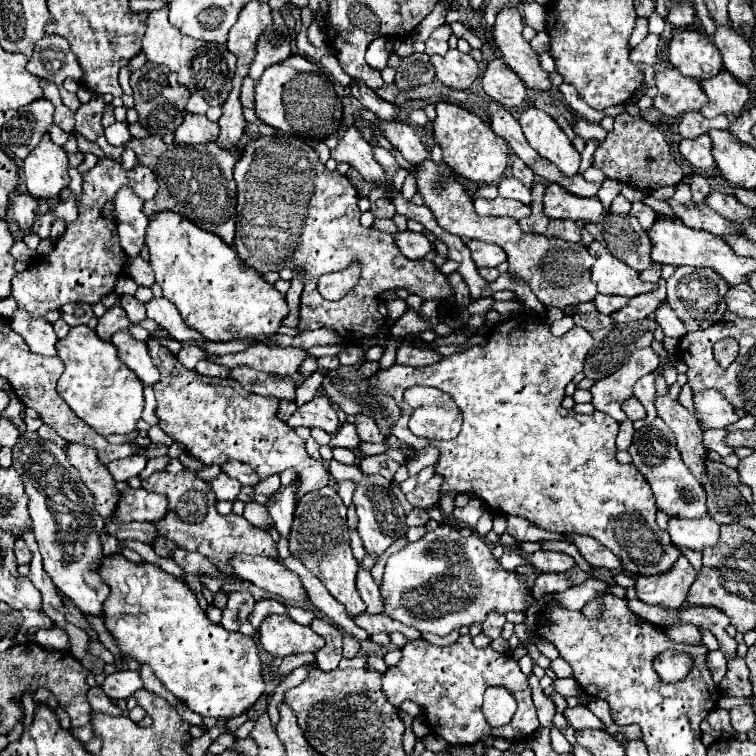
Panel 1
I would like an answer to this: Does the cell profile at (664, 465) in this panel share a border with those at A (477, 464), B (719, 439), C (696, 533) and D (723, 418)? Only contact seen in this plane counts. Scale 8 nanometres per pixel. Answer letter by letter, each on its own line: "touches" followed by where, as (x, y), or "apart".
A: touches (648, 484)
B: apart
C: touches (688, 518)
D: apart

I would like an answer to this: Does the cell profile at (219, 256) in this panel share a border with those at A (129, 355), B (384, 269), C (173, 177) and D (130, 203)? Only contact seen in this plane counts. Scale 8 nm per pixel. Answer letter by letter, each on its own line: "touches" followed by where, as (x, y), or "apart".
A: apart
B: touches (244, 261)
C: touches (194, 223)
D: touches (145, 230)

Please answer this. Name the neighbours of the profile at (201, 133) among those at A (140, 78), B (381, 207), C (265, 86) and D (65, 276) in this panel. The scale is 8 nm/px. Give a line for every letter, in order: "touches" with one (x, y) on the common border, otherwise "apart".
A: touches (181, 123)
B: apart
C: apart
D: apart

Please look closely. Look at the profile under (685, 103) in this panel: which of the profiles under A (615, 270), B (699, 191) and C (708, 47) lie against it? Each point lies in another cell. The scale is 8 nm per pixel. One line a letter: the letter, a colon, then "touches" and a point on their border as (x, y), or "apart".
A: apart
B: apart
C: touches (682, 73)

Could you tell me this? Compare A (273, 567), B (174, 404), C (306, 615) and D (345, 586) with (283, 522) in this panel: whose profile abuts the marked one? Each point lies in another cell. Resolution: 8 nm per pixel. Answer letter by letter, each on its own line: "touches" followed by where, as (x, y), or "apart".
A: apart
B: touches (298, 488)
C: apart
D: touches (292, 518)

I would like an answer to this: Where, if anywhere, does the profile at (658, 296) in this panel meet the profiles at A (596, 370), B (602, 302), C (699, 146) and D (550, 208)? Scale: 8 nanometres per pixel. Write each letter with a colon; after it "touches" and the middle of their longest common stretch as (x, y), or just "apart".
A: touches (631, 321)
B: touches (621, 307)
C: apart
D: apart

